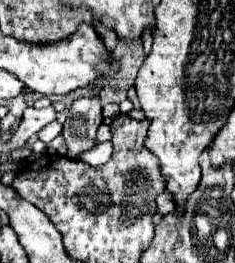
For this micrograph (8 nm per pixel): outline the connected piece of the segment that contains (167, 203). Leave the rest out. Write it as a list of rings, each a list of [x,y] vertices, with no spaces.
[[[162,193],[158,197],[158,213],[160,215],[168,215],[168,213],[174,213],[176,209],[176,203],[174,203],[174,197],[170,193]]]

